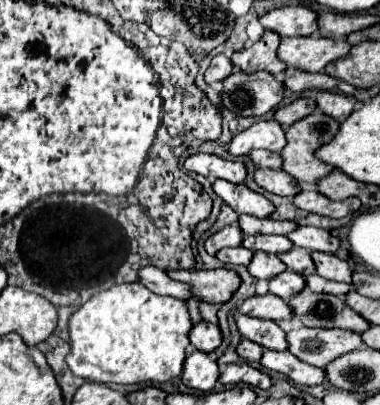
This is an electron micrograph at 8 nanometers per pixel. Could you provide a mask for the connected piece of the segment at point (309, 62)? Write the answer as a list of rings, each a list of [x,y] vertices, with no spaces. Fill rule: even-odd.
[[[306,36],[306,38],[282,38],[278,46],[278,58],[288,66],[322,72],[326,64],[346,56],[350,52],[350,44],[346,40],[322,38],[322,36]]]

